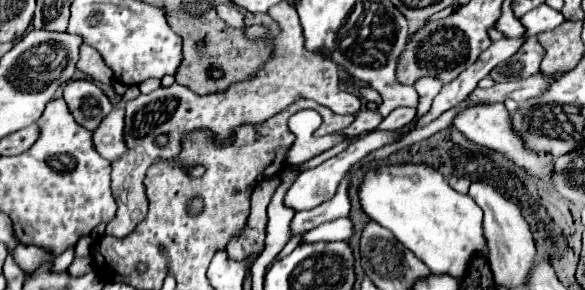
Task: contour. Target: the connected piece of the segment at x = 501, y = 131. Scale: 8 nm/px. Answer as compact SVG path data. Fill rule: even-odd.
M494 102L494 104L470 104L468 108L460 110L452 124L472 142L480 144L480 146L486 146L486 148L492 148L496 152L502 152L506 158L510 158L512 162L516 162L518 166L526 168L532 172L532 176L536 178L544 178L548 180L550 178L550 164L552 164L552 156L550 154L534 154L530 150L526 150L524 142L520 136L516 136L516 132L512 130L510 126L510 114L508 110L504 108L502 102Z

